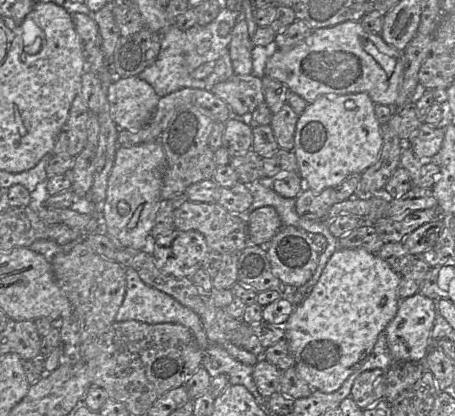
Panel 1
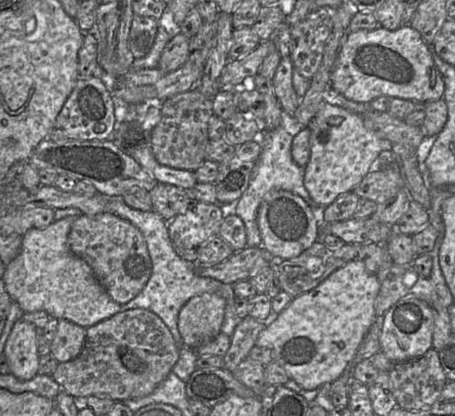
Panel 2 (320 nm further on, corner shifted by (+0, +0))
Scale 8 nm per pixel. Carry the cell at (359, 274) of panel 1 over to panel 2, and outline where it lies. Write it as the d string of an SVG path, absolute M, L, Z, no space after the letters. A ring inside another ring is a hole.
M354 259L332 272L312 290L294 297L275 320L264 327L256 346L270 349L273 360L305 390L314 390L338 379L352 361L366 334L376 321L375 300L380 290L376 274L370 273L362 260Z

